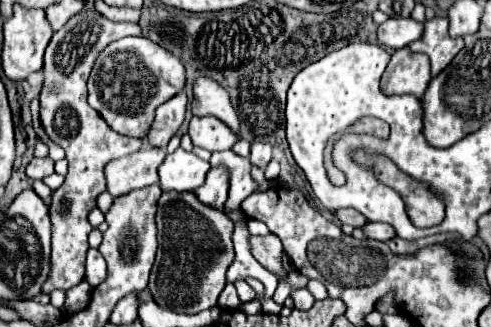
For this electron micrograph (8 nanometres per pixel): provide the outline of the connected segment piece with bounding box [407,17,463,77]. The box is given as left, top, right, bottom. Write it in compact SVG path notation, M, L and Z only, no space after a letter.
M433 17L431 21L425 21L423 37L407 45L413 53L429 55L433 77L441 73L451 63L451 59L463 49L463 39L449 37L447 27L449 27L449 21L445 17Z

